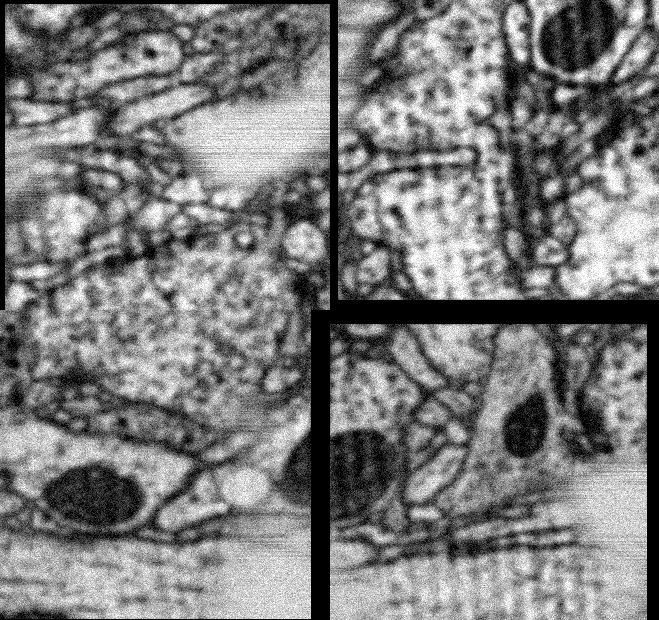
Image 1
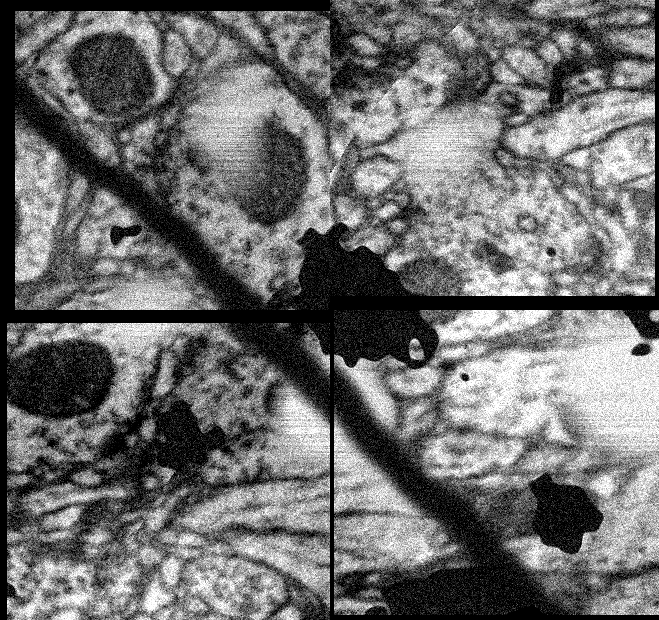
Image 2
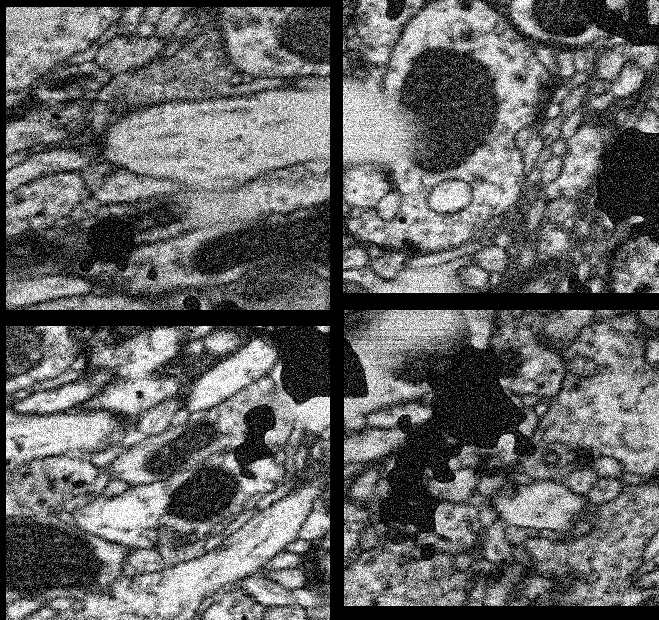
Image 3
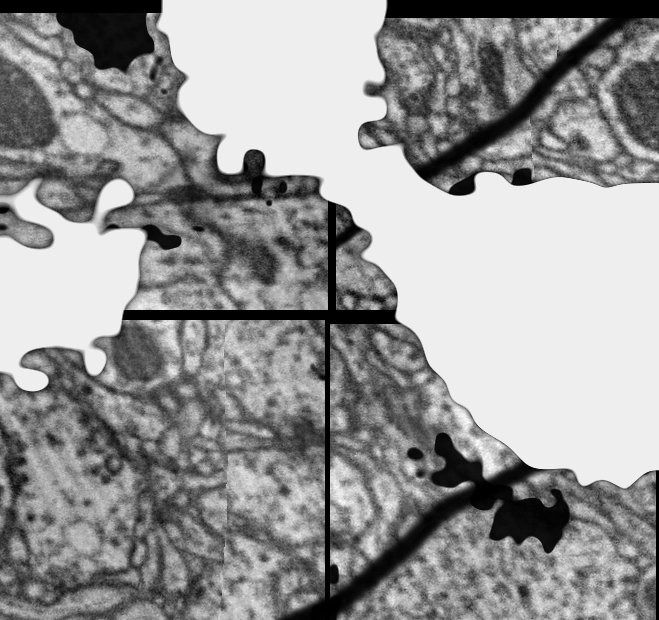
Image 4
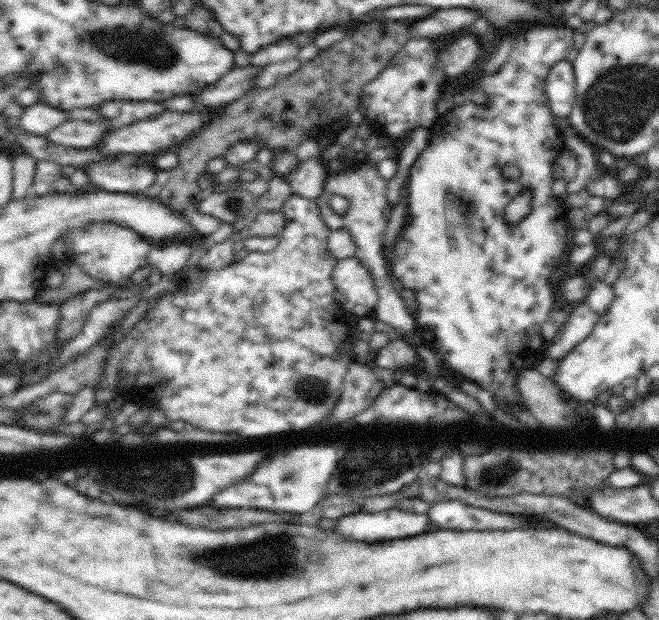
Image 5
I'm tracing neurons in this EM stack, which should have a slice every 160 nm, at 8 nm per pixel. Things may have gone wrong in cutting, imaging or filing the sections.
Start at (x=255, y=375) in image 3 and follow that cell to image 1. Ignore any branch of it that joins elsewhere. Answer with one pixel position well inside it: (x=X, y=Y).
(x=439, y=471)

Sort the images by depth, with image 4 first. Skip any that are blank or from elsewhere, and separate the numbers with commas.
4, 1, 5, 2, 3

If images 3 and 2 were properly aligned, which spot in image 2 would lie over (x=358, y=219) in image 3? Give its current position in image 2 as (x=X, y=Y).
(x=376, y=200)

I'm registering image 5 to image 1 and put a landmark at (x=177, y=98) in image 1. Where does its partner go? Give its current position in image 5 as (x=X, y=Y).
(x=228, y=114)

